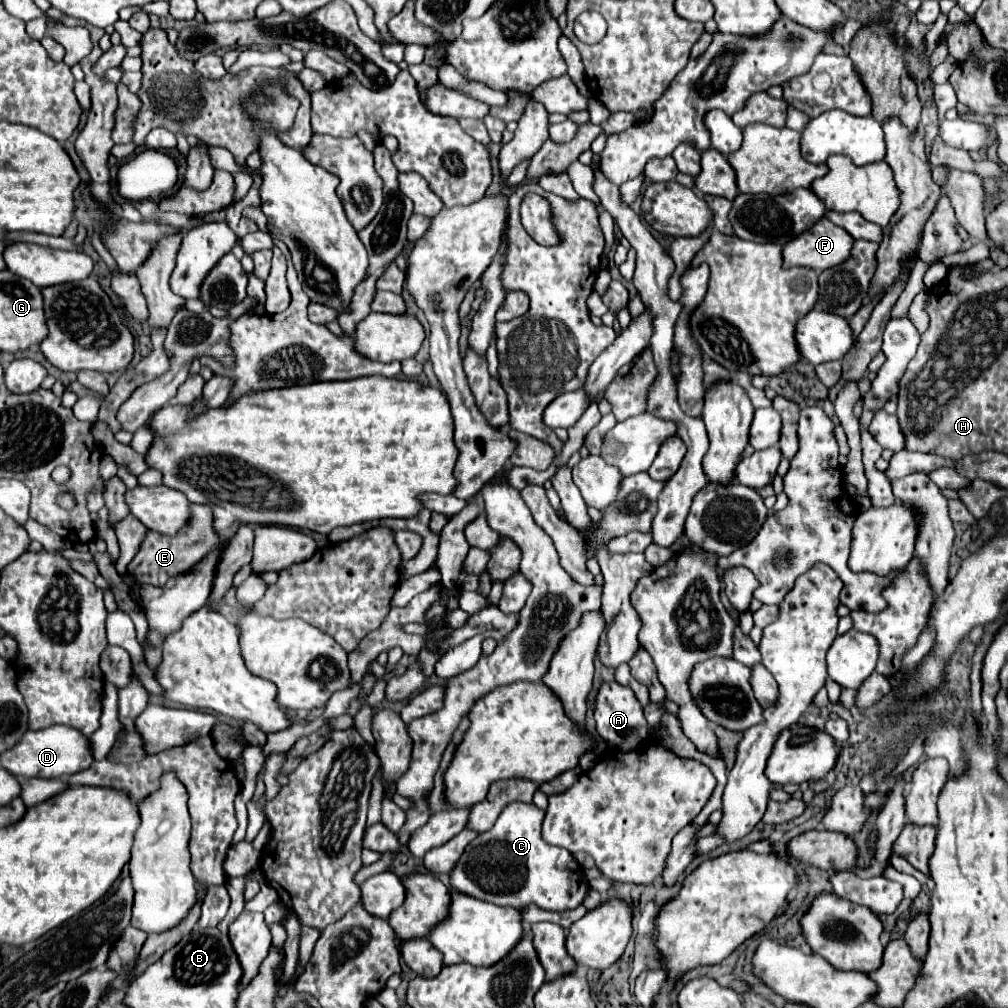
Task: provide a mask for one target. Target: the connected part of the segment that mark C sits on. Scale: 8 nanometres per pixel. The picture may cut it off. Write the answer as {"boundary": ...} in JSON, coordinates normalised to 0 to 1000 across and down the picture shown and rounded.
{"boundary":[[[508,796],[494,810],[488,823],[474,827],[460,843],[456,855],[446,867],[446,877],[470,891],[516,901],[516,897],[534,897],[540,903],[565,903],[573,901],[585,879],[579,863],[571,851],[554,839],[546,839],[538,833],[538,815],[542,806],[532,798]]]}

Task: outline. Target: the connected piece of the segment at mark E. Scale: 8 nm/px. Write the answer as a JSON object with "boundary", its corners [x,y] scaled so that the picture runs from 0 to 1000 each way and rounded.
{"boundary":[[[188,500],[187,520],[183,524],[179,524],[179,528],[175,528],[173,532],[163,532],[163,530],[151,528],[151,526],[145,528],[137,550],[127,560],[127,567],[133,571],[135,577],[151,579],[151,581],[165,579],[169,573],[188,567],[198,556],[202,556],[218,540],[218,532],[210,520],[212,520],[212,510],[206,500]]]}

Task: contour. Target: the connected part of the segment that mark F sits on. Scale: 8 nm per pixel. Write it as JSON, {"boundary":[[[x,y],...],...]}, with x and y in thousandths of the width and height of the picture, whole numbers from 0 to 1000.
{"boundary":[[[813,216],[806,226],[784,238],[778,248],[778,266],[798,264],[810,270],[825,266],[843,254],[845,234],[837,226],[825,222],[821,216]]]}

